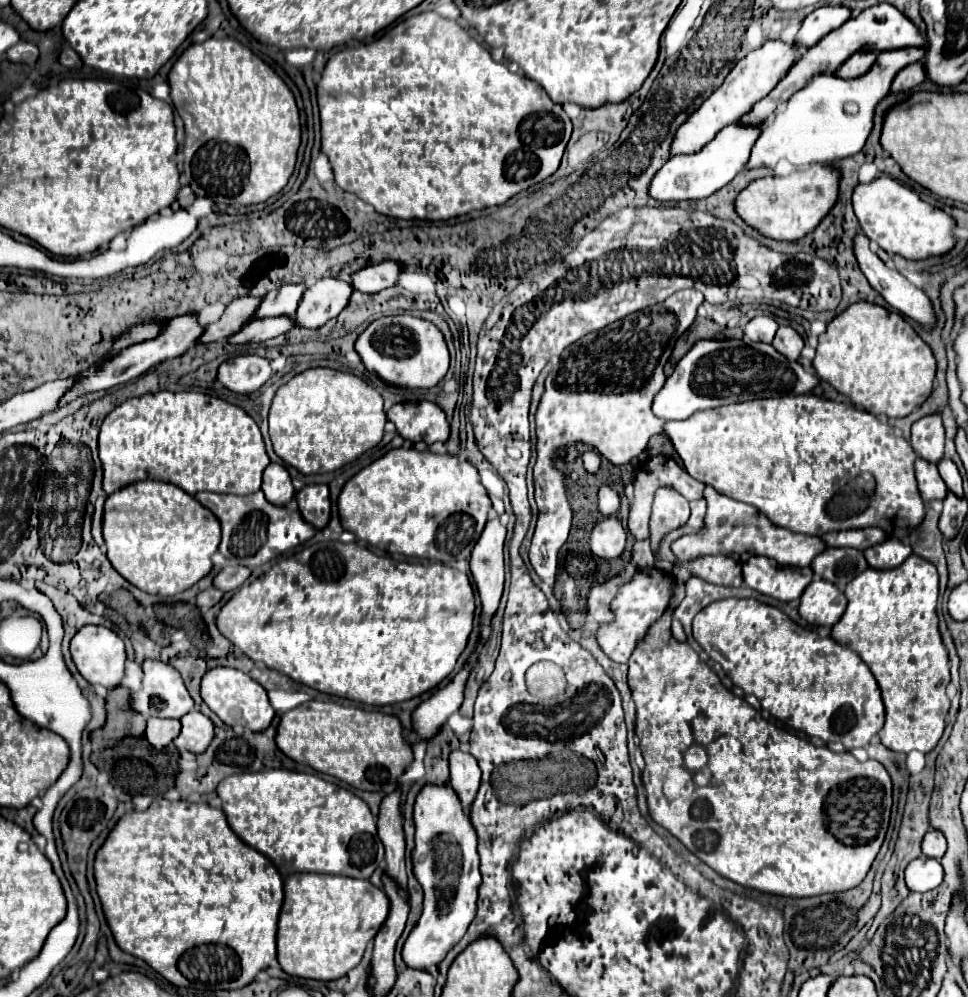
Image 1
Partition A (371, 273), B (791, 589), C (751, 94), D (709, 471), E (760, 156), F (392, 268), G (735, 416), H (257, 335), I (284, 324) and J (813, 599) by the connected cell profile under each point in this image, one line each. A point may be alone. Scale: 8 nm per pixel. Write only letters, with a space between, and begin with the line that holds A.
A F
B
C
D G
E
H I
J

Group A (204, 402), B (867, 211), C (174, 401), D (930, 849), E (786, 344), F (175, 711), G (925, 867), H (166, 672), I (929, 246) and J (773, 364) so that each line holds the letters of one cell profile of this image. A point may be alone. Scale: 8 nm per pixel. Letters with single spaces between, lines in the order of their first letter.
A C
B I
D
E
F H
G
J

